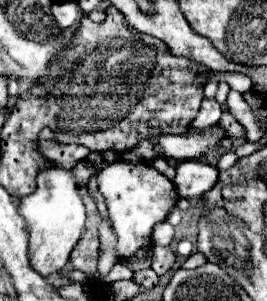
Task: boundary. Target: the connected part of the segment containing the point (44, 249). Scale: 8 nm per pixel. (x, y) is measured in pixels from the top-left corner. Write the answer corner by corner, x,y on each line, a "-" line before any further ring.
54,162
48,168
40,170
36,192
22,198
18,212
24,216
30,230
28,256
30,256
32,268
42,276
54,274
68,262
72,248
80,240
84,220
86,220
84,204
78,194
76,176
72,174
72,170
66,170

